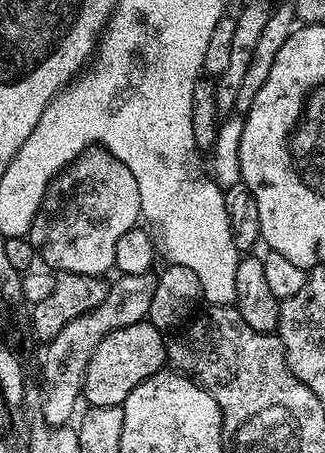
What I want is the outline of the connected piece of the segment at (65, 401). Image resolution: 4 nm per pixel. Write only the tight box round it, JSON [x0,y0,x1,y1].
[39,274,156,426]

